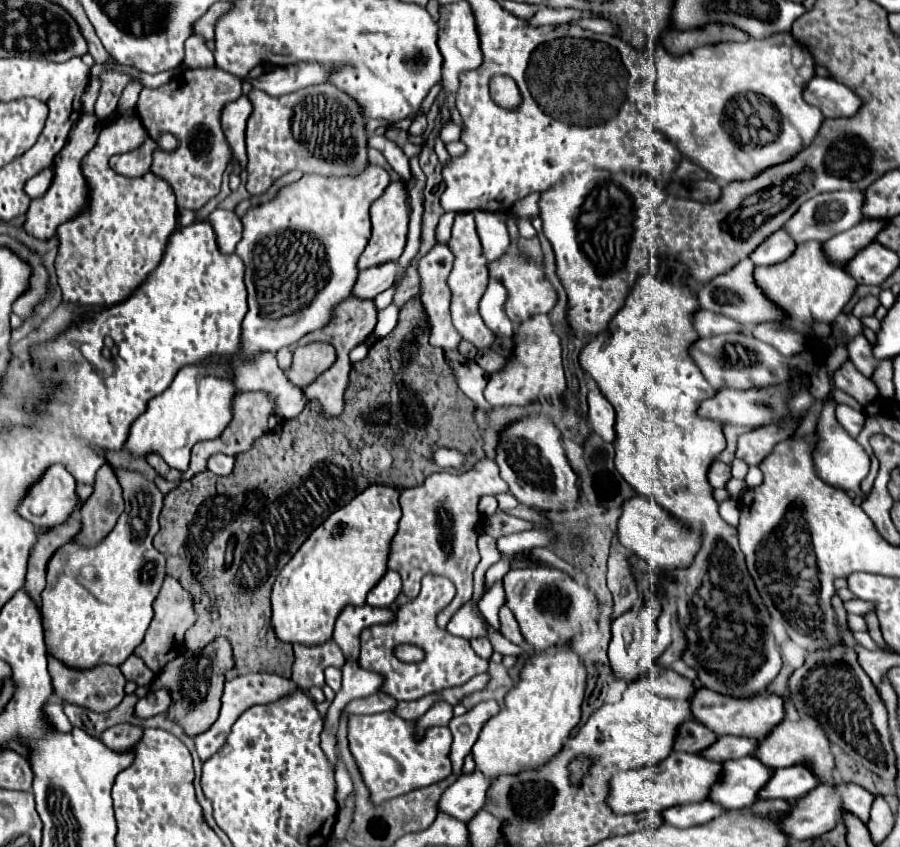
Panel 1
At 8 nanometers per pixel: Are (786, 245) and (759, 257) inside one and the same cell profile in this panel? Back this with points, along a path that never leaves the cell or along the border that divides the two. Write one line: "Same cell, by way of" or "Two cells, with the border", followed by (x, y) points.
Same cell, by way of (763, 258)

